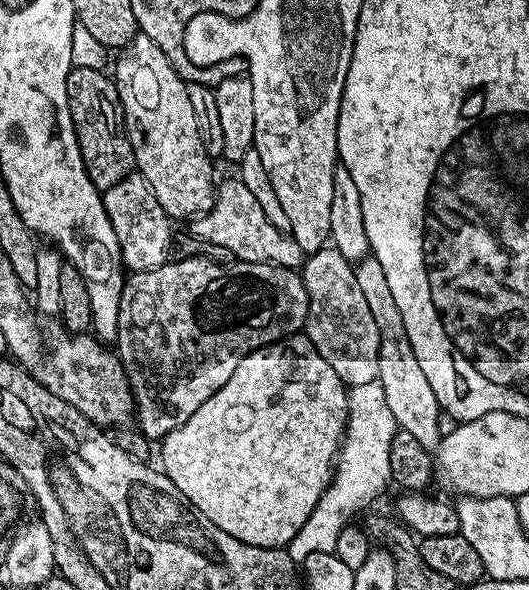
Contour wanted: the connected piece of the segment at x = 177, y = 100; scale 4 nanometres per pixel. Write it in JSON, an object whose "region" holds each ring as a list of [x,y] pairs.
{"region":[[[141,35],[134,38],[125,49],[117,54],[118,62],[114,65],[112,80],[118,86],[118,94],[122,100],[122,114],[126,117],[126,133],[134,148],[134,163],[137,172],[152,187],[160,207],[172,219],[187,217],[193,219],[209,211],[214,206],[216,180],[212,159],[204,151],[204,143],[200,139],[199,117],[192,107],[192,99],[188,99],[187,82],[182,74],[172,67],[168,55],[152,43],[152,39]]]}

